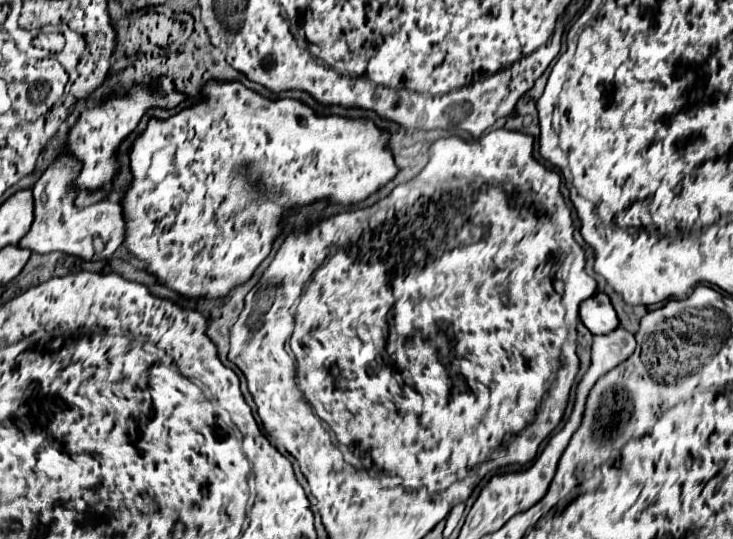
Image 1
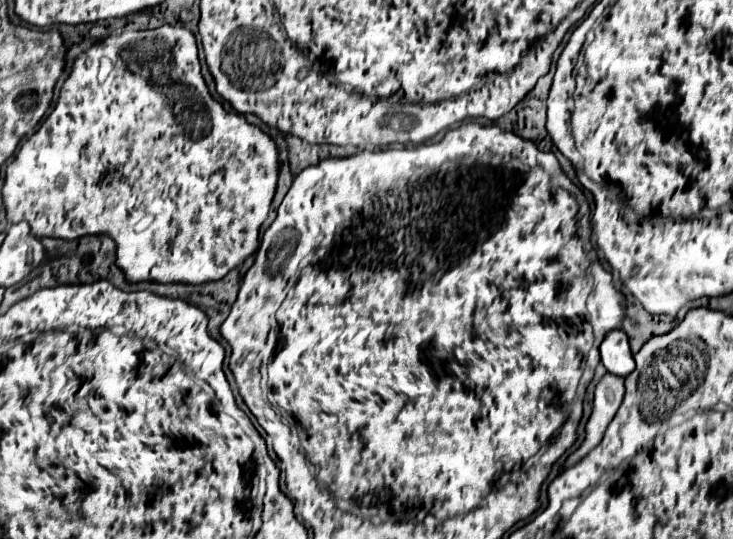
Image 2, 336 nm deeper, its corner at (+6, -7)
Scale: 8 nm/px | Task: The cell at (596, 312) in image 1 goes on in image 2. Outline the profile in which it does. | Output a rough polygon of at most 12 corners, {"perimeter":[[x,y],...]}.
{"perimeter":[[622,329],[606,333],[600,345],[604,367],[626,377],[634,369]]}

